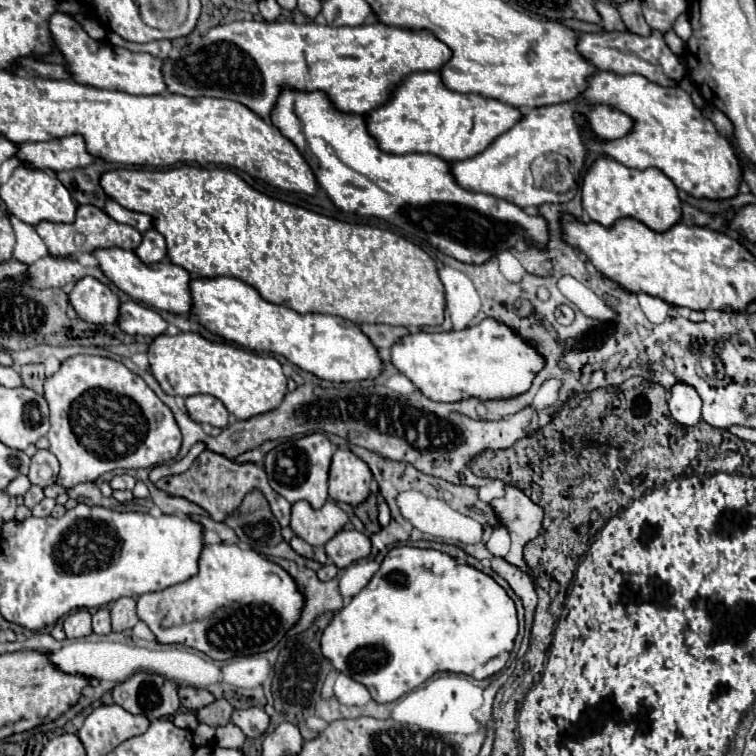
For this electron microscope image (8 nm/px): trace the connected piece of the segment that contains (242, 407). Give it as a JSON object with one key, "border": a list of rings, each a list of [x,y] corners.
{"border":[[[197,332],[157,336],[149,344],[149,364],[153,376],[167,394],[183,398],[193,394],[211,394],[219,398],[237,420],[249,420],[275,410],[287,394],[287,378],[277,358],[259,356],[233,344],[209,342]]]}

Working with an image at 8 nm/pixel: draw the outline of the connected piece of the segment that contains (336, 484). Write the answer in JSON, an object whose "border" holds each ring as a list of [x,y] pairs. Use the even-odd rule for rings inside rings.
{"border":[[[337,450],[329,472],[329,496],[337,502],[357,506],[367,500],[371,484],[369,466],[351,450]]]}

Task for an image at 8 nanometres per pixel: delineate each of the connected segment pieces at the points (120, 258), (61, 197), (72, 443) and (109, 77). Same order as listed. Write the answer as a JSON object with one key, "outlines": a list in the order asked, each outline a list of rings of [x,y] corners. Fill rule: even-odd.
{"outlines":[[[[97,248],[93,250],[93,256],[99,262],[101,272],[119,288],[123,290],[129,298],[143,302],[151,308],[157,310],[167,310],[167,312],[177,312],[177,314],[189,314],[191,310],[191,292],[189,292],[189,272],[173,262],[155,262],[155,264],[143,264],[133,250],[123,250],[123,248]]],[[[17,166],[11,178],[1,186],[1,198],[7,204],[9,212],[27,224],[47,222],[73,222],[77,204],[73,202],[67,188],[45,170],[31,170],[25,166]]],[[[73,356],[61,364],[61,370],[47,378],[45,400],[49,404],[51,430],[47,434],[51,452],[61,464],[57,484],[71,488],[81,482],[93,482],[101,474],[121,468],[153,468],[173,460],[181,450],[181,432],[171,410],[147,388],[147,384],[129,372],[121,362],[101,356]]],[[[55,12],[49,20],[49,32],[53,38],[53,44],[61,50],[65,62],[67,62],[67,72],[71,80],[79,84],[91,84],[97,88],[119,88],[123,92],[131,94],[161,94],[167,90],[163,84],[163,74],[161,74],[161,60],[143,54],[143,52],[129,52],[125,48],[113,46],[109,40],[93,40],[79,22],[75,22],[71,16],[63,12]]]]}

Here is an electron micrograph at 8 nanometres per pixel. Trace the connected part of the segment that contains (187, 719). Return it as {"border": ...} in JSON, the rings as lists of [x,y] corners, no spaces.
{"border":[[[181,712],[181,714],[175,714],[173,724],[179,726],[179,728],[185,728],[185,730],[195,730],[199,722],[195,720],[195,714],[193,712]]]}

